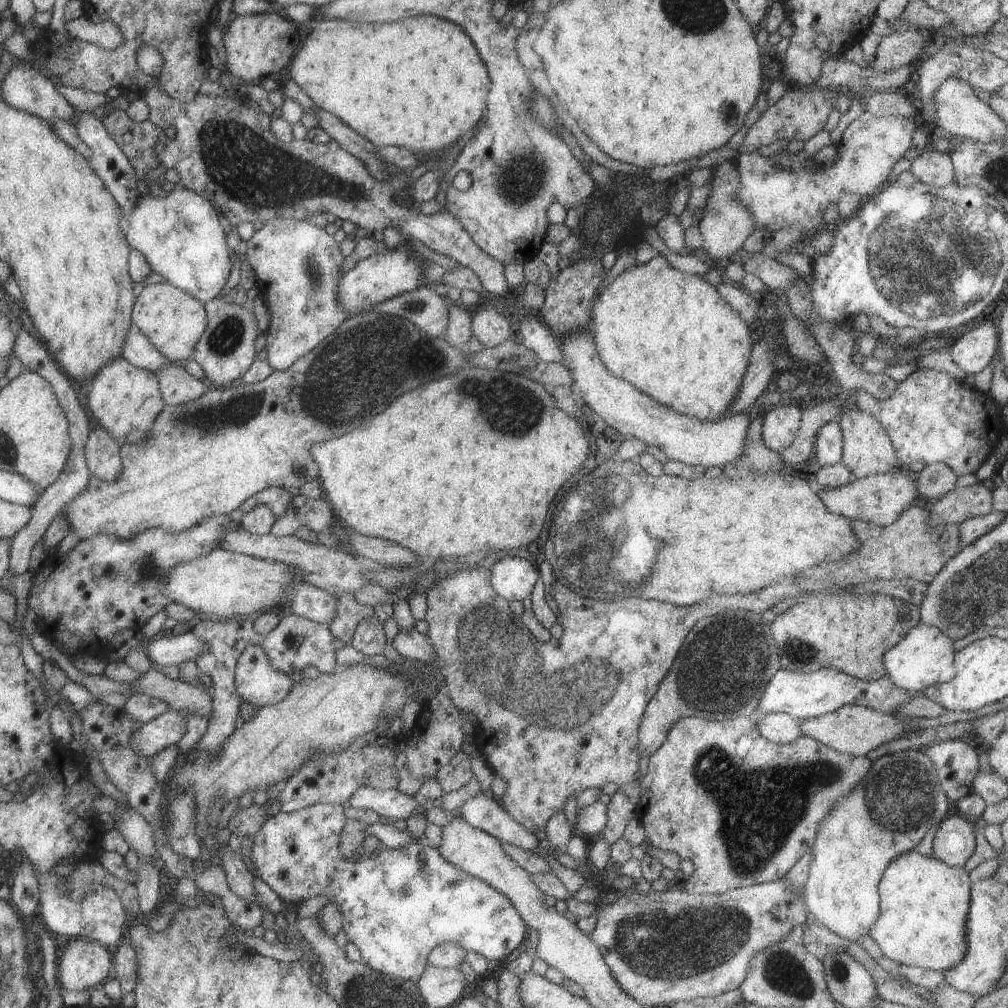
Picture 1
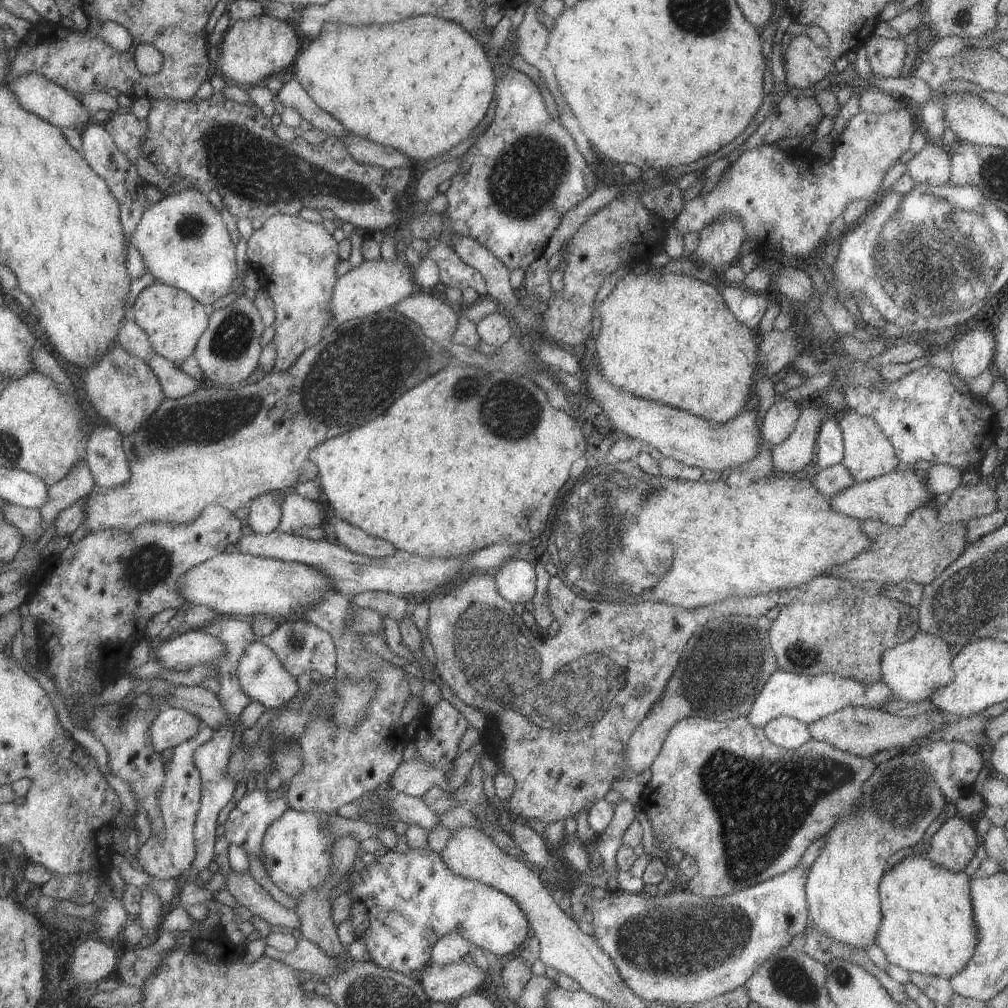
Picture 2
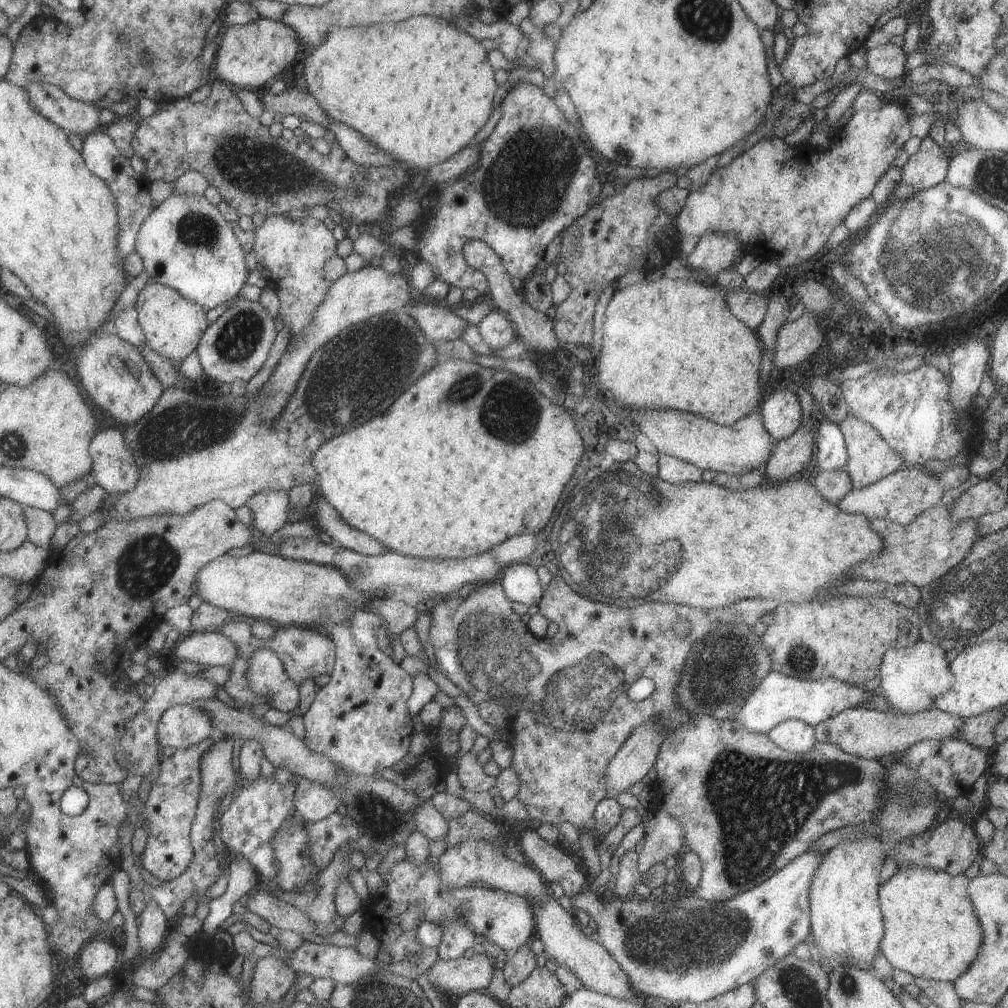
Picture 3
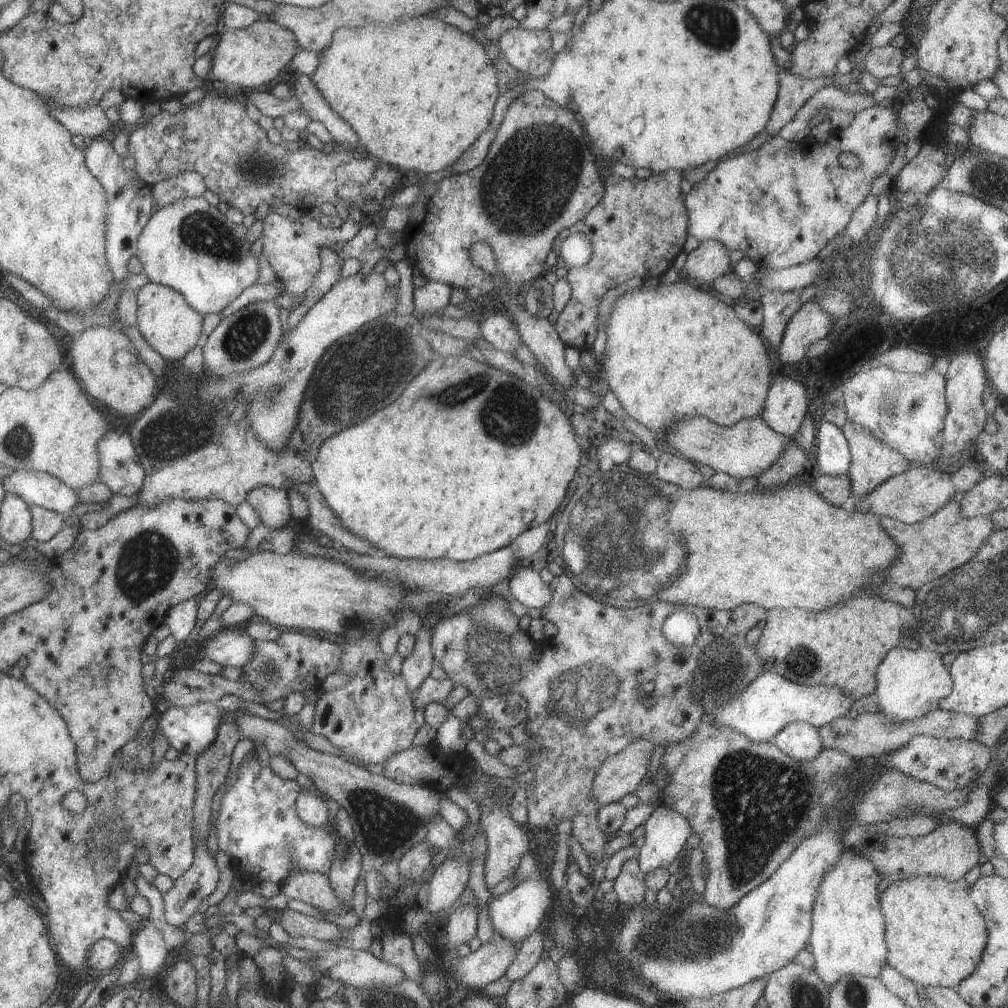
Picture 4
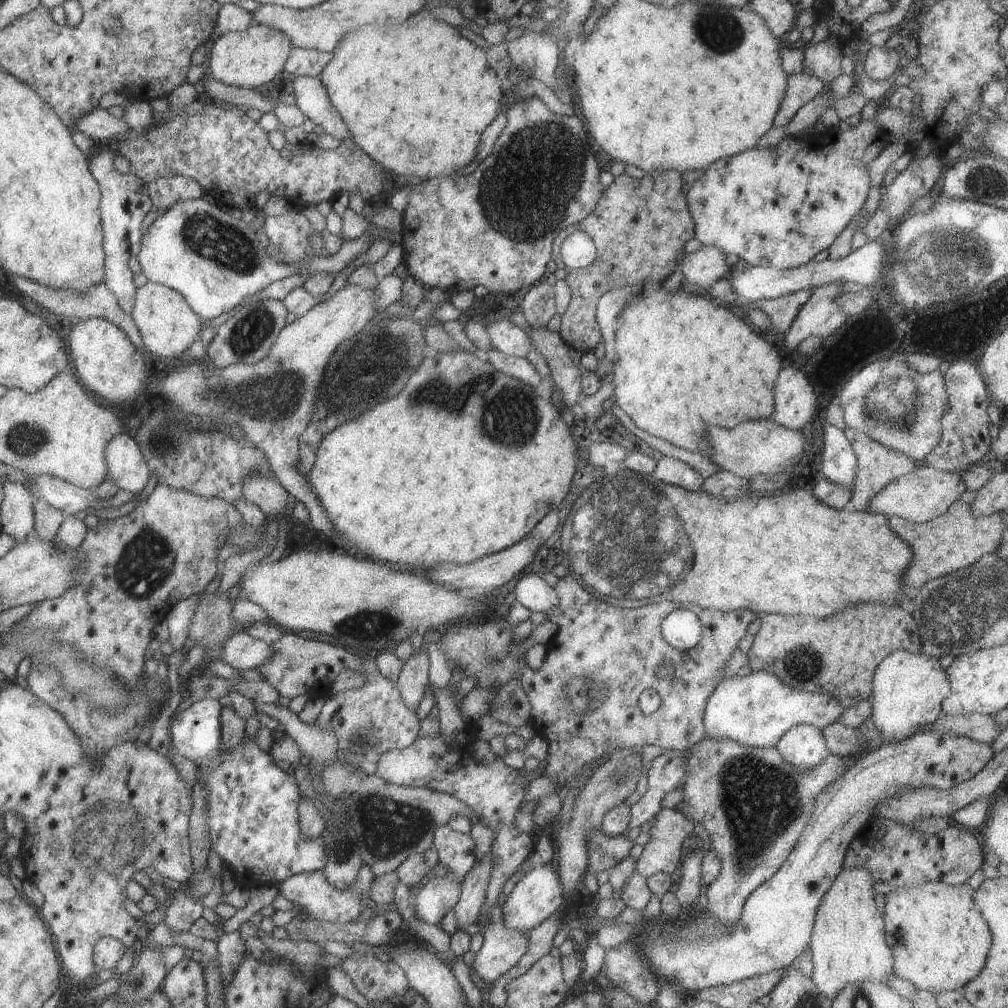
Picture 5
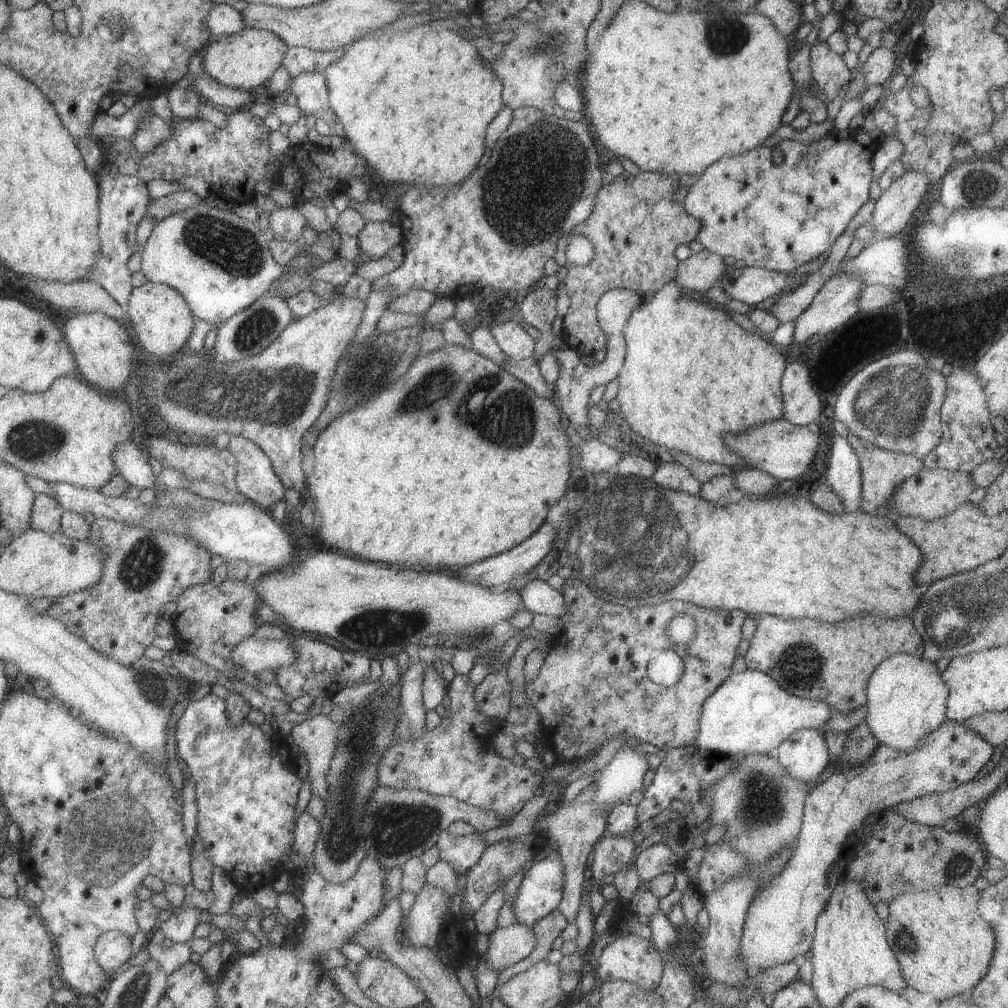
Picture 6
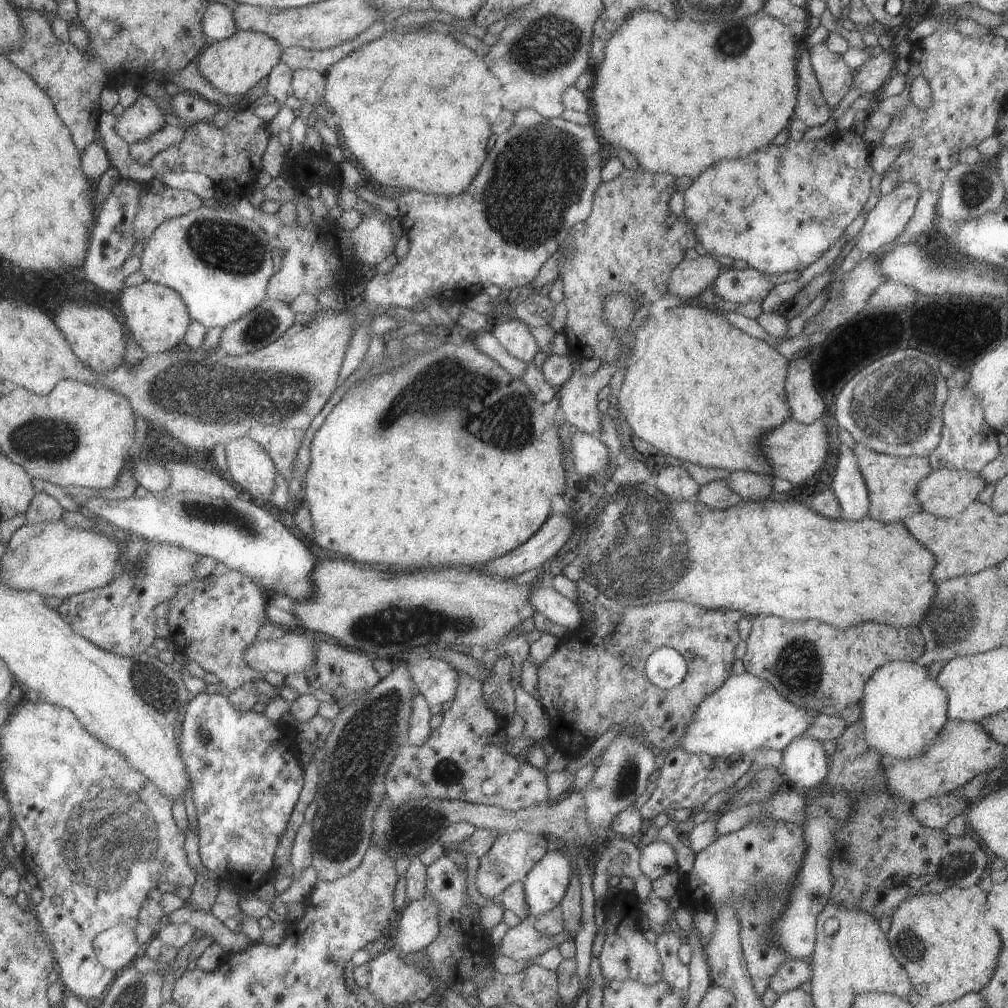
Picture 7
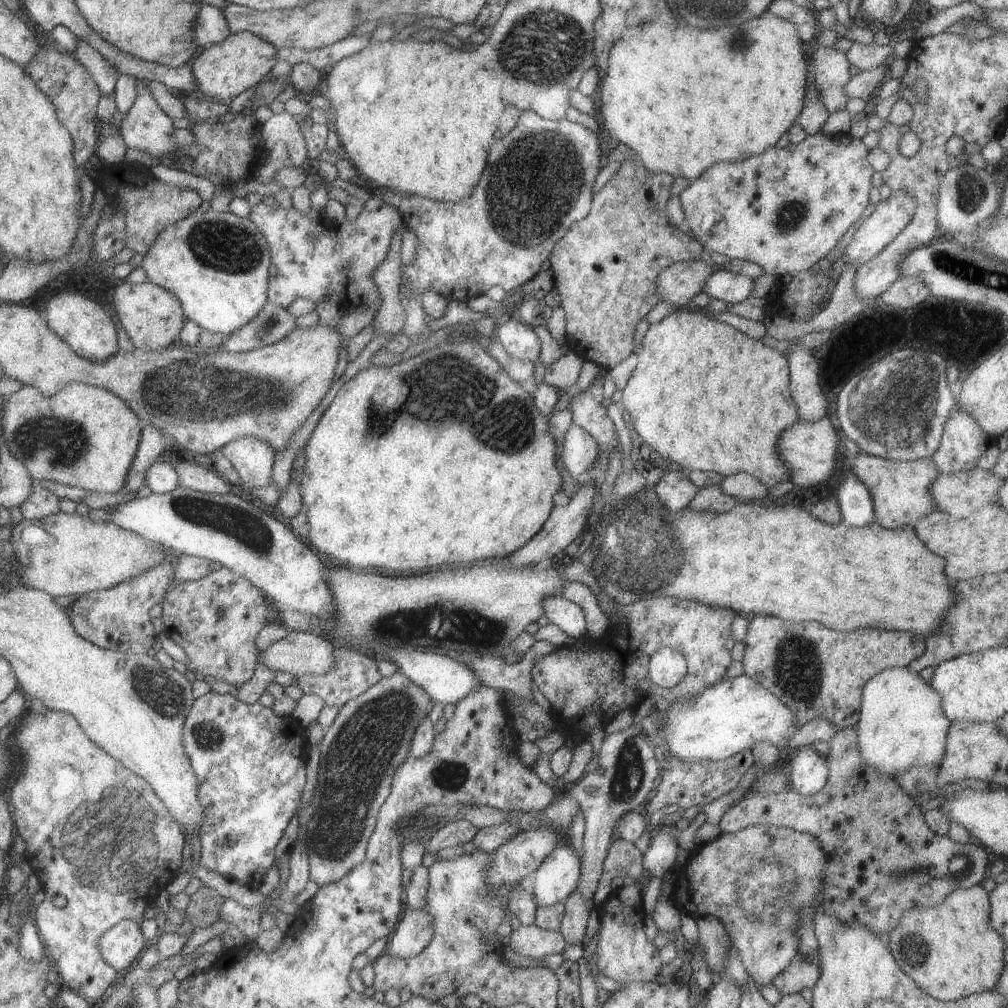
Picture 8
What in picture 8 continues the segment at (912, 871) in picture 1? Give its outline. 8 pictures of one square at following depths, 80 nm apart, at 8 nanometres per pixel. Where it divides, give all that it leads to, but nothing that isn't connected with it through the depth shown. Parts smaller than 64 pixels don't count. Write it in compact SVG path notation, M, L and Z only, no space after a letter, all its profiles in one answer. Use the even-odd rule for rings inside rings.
M981 884L968 889L955 889L933 906L913 905L888 932L888 949L897 966L911 978L919 990L935 1000L953 1002L973 993L991 991L1003 968L1005 945L1004 940L989 924L989 907L988 893Z

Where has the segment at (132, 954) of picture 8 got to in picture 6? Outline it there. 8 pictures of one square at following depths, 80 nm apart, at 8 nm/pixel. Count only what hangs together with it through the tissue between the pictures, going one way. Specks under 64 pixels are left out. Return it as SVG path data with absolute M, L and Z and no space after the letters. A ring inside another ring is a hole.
M107 931L99 935L94 944L96 963L107 973L112 973L118 966L128 961L131 954L131 939L119 931Z

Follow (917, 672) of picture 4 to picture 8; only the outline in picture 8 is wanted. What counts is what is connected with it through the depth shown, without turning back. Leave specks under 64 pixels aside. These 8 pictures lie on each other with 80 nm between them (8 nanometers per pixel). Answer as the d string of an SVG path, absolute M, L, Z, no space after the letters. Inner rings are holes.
M902 666L884 668L863 685L860 713L855 725L862 763L875 767L880 773L888 774L888 777L894 780L894 776L899 776L904 770L930 765L943 754L950 720L943 714L939 693L930 684L925 683L919 673Z

